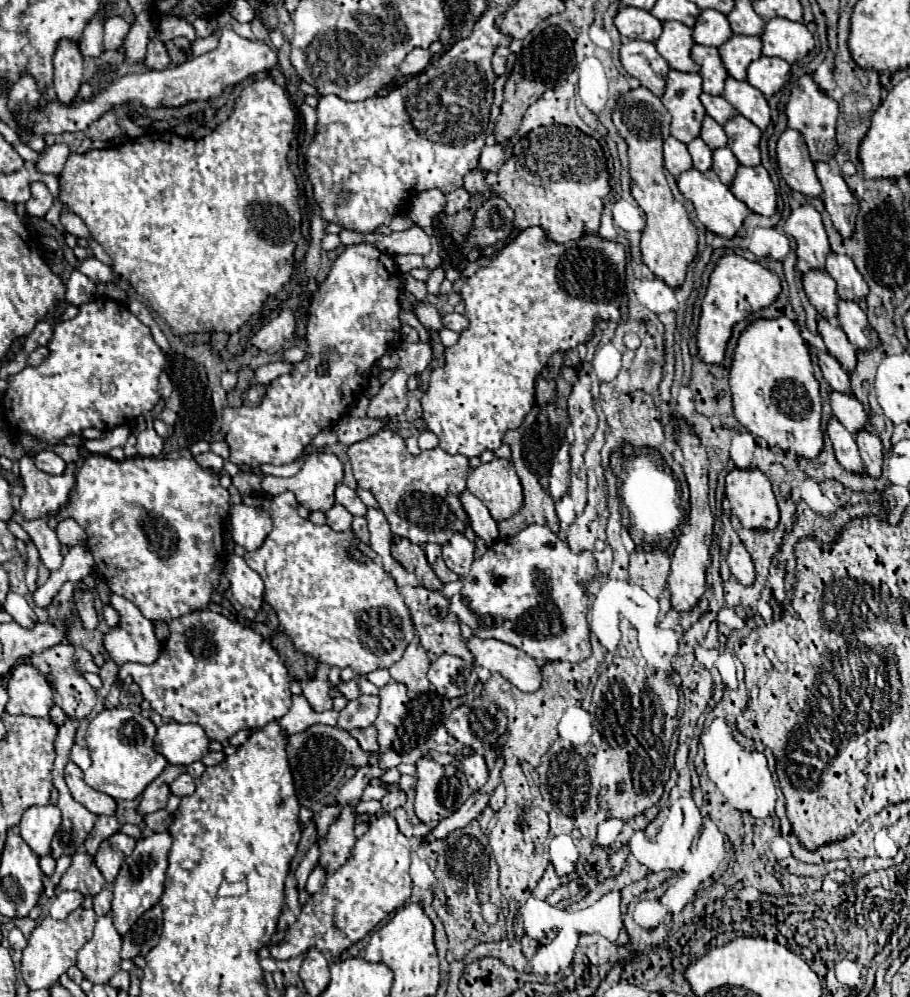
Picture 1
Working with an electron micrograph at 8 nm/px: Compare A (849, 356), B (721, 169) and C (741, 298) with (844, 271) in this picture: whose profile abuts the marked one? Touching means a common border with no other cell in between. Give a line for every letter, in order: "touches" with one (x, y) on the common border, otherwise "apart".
A: apart
B: apart
C: apart

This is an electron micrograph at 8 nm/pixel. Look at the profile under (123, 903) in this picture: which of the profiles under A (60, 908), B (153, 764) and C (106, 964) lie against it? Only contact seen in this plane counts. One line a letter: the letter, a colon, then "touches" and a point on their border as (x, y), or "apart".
A: apart
B: apart
C: touches (114, 925)

